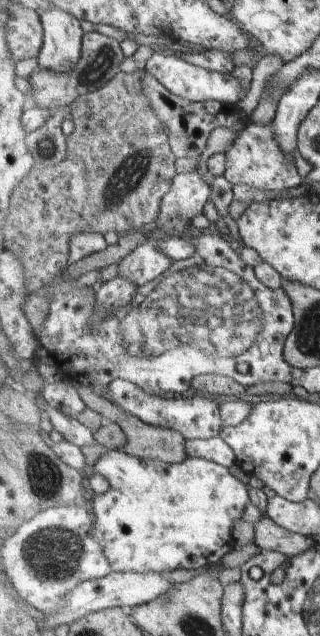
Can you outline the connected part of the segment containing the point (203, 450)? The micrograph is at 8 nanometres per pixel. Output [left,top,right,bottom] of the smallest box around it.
[184,437,236,467]

